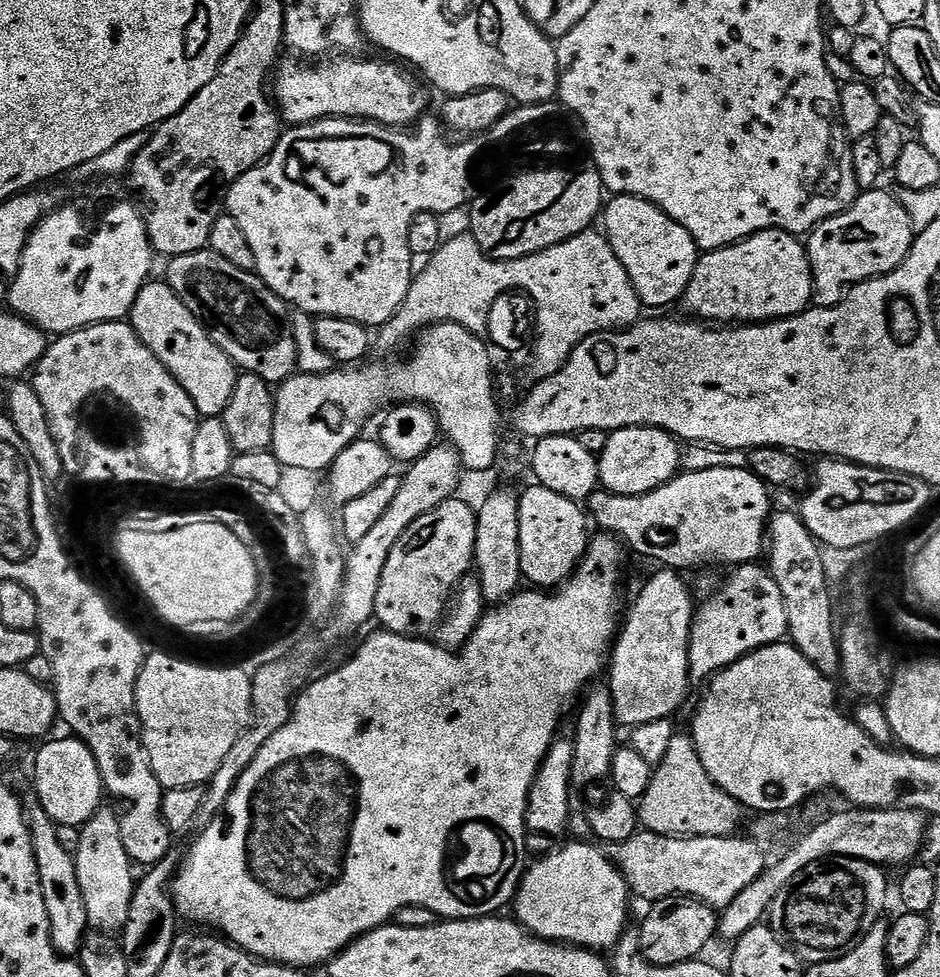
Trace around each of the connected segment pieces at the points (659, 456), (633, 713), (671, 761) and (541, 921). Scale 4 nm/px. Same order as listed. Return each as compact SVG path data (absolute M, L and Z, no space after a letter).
M620 428L608 433L606 450L598 457L603 491L619 496L641 496L673 480L682 468L682 444L661 428Z
M661 567L644 584L644 589L636 596L632 609L627 609L622 620L622 627L614 641L614 647L610 653L610 672L612 668L612 701L616 711L617 721L624 724L628 730L643 726L644 723L658 722L659 719L675 717L684 702L690 685L688 674L688 643L692 633L692 621L694 619L694 603L692 604L692 592L688 584L683 580L679 571Z
M674 735L668 752L655 767L649 786L638 801L639 823L649 832L666 836L724 837L735 835L744 814L743 805L722 791L710 778L691 735Z
M592 842L569 843L553 847L527 865L514 897L515 919L542 940L593 950L615 949L628 924L627 880L603 847Z

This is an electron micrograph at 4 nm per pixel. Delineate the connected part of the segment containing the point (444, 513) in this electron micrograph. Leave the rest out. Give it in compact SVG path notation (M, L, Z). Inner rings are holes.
M460 499L447 500L430 510L430 514L422 514L422 518L414 521L410 530L394 542L394 550L390 550L390 558L386 558L386 570L382 570L382 582L378 585L375 619L380 620L381 629L417 638L431 637L439 629L450 607L454 589L466 574L473 571L476 558L477 509Z

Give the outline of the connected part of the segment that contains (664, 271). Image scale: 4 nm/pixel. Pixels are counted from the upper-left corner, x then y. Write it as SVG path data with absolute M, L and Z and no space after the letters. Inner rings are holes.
M613 195L602 209L602 224L603 220L602 231L607 236L614 254L618 254L618 262L626 266L626 274L630 274L630 282L641 305L645 309L668 308L675 300L677 303L683 297L686 286L690 286L696 264L701 257L694 238L690 238L690 230L686 230L686 226L678 226L678 222L674 222L674 218L667 216L658 206L637 196Z

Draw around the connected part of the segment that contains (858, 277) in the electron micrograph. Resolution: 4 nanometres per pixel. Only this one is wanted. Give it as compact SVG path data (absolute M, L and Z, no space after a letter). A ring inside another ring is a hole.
M864 190L844 212L817 224L806 236L812 271L812 298L817 308L832 308L853 286L894 271L908 257L914 233L899 199L881 190Z

